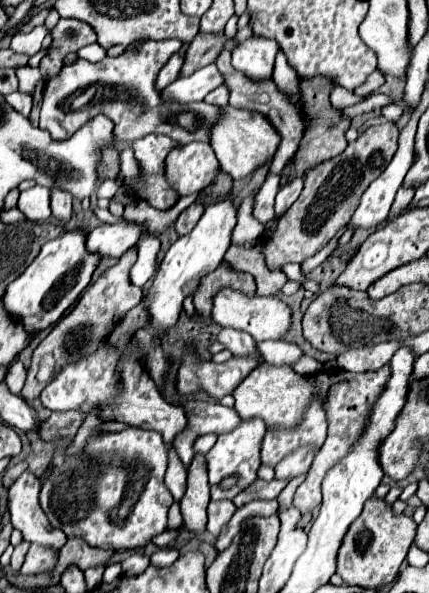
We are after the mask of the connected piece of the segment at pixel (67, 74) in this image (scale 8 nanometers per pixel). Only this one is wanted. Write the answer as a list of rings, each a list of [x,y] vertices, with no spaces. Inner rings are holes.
[[[179,39],[167,41],[145,41],[139,51],[129,49],[119,57],[105,57],[99,63],[89,63],[85,59],[77,59],[73,65],[63,65],[59,75],[45,83],[43,103],[41,103],[41,121],[39,127],[47,129],[49,135],[57,141],[69,139],[81,125],[85,125],[95,115],[103,113],[115,123],[115,143],[133,143],[151,133],[161,133],[179,143],[191,141],[207,141],[211,127],[219,119],[219,107],[209,103],[173,103],[163,101],[161,91],[155,89],[155,79],[167,59],[183,47]],[[89,85],[111,85],[113,97],[107,101],[89,101],[79,109],[73,109],[73,99],[77,93],[89,89]]]

